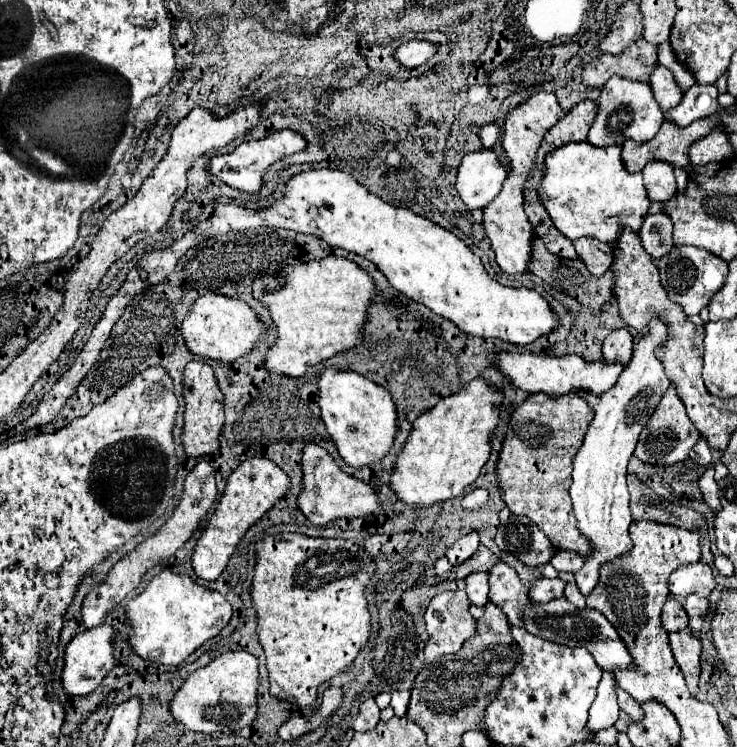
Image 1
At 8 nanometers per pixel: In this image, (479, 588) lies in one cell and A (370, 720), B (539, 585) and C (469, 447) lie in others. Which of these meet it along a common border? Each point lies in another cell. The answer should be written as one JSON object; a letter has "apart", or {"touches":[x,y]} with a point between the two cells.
{"A":"apart","B":"apart","C":"apart"}

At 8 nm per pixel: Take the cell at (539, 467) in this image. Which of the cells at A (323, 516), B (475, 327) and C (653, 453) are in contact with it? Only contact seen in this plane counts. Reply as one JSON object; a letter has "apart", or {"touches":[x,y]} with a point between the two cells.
{"A":"apart","B":"apart","C":"apart"}

